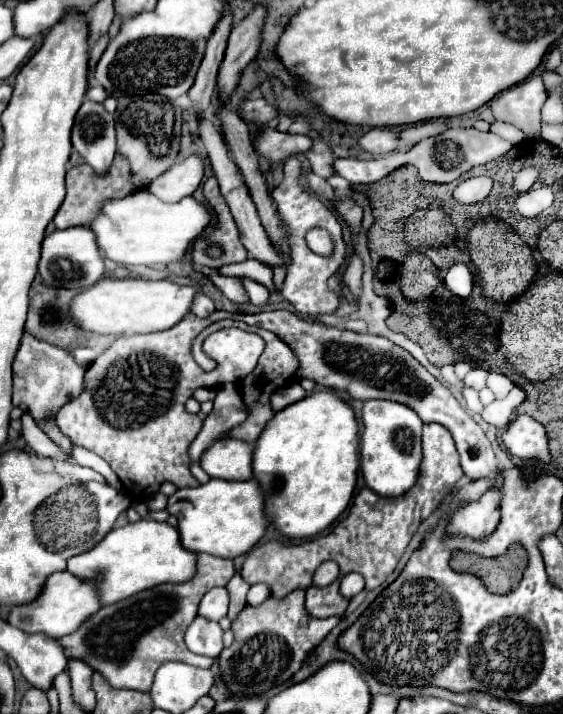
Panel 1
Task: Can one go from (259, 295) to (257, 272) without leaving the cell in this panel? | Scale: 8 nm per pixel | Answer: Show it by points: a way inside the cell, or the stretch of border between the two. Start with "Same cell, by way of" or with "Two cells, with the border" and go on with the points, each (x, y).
Two cells, with the border (243, 277), (249, 278), (259, 285), (262, 284), (262, 286), (268, 289), (270, 294)

